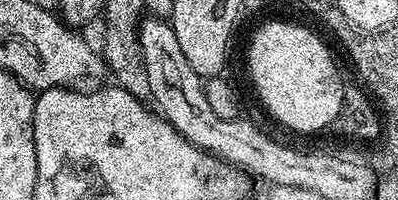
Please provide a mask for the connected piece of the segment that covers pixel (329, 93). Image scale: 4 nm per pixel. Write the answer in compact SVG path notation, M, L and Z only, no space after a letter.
M299 23L261 24L247 47L247 67L268 113L295 131L330 128L341 113L345 83L339 80L335 59L330 49Z

